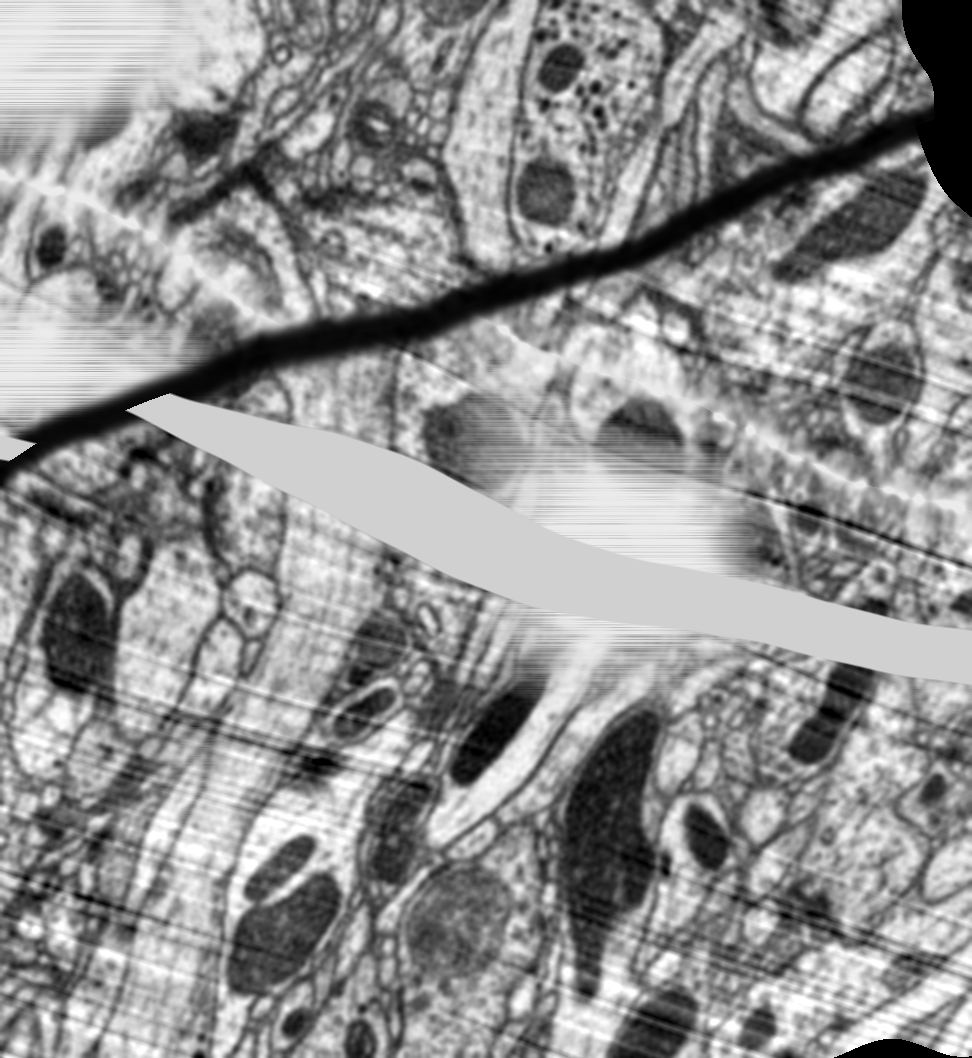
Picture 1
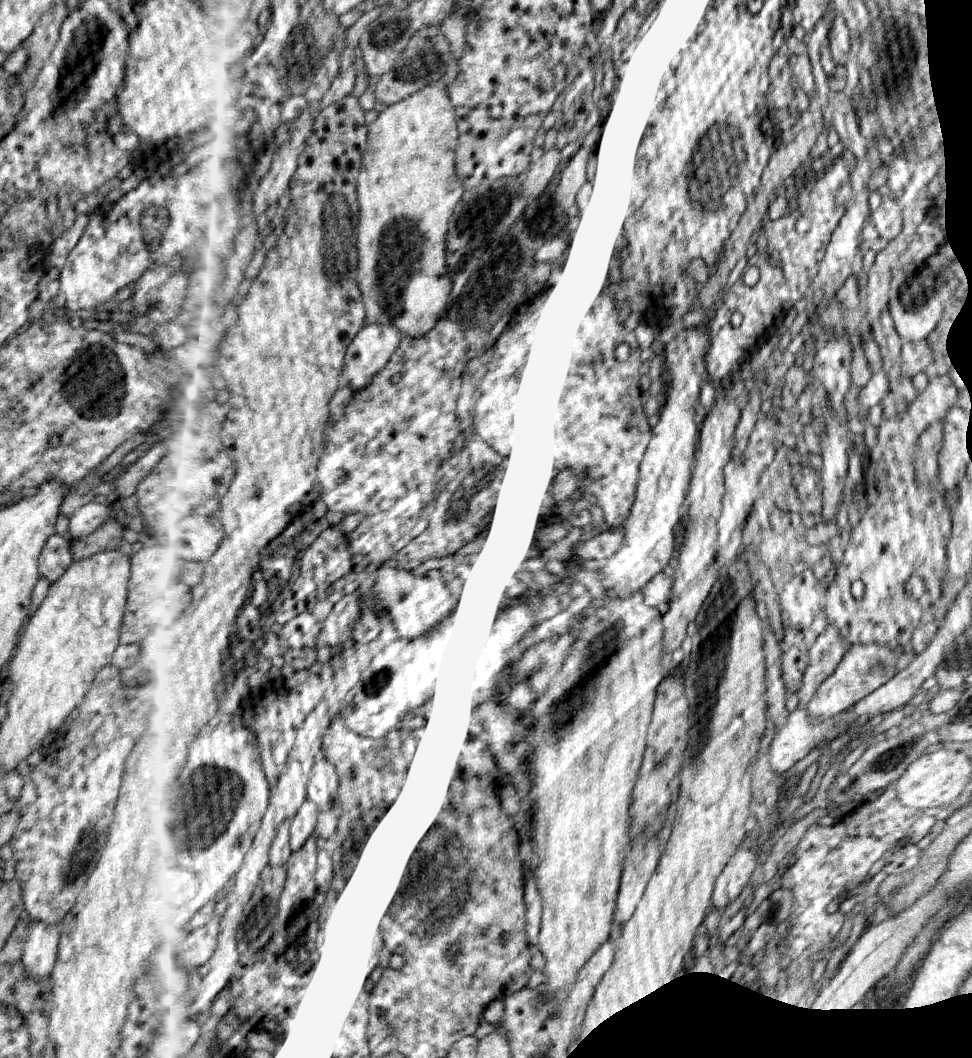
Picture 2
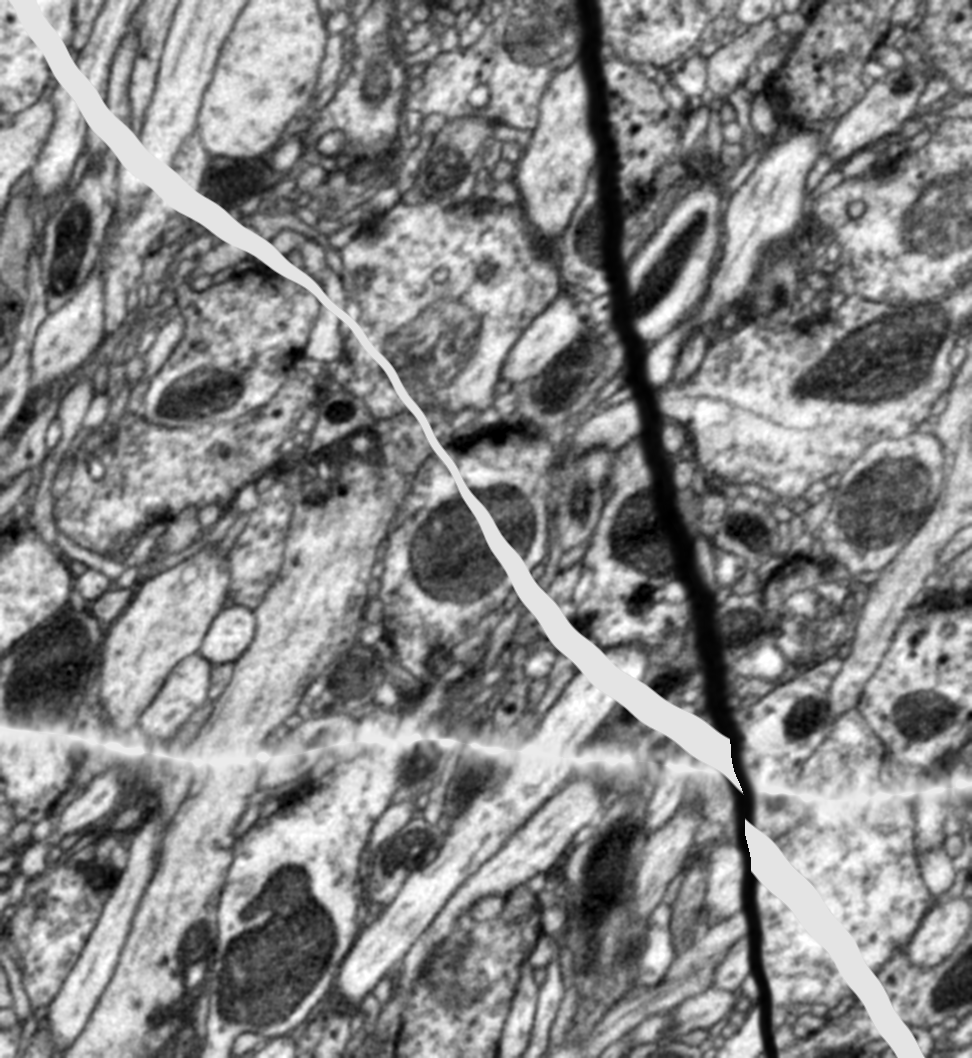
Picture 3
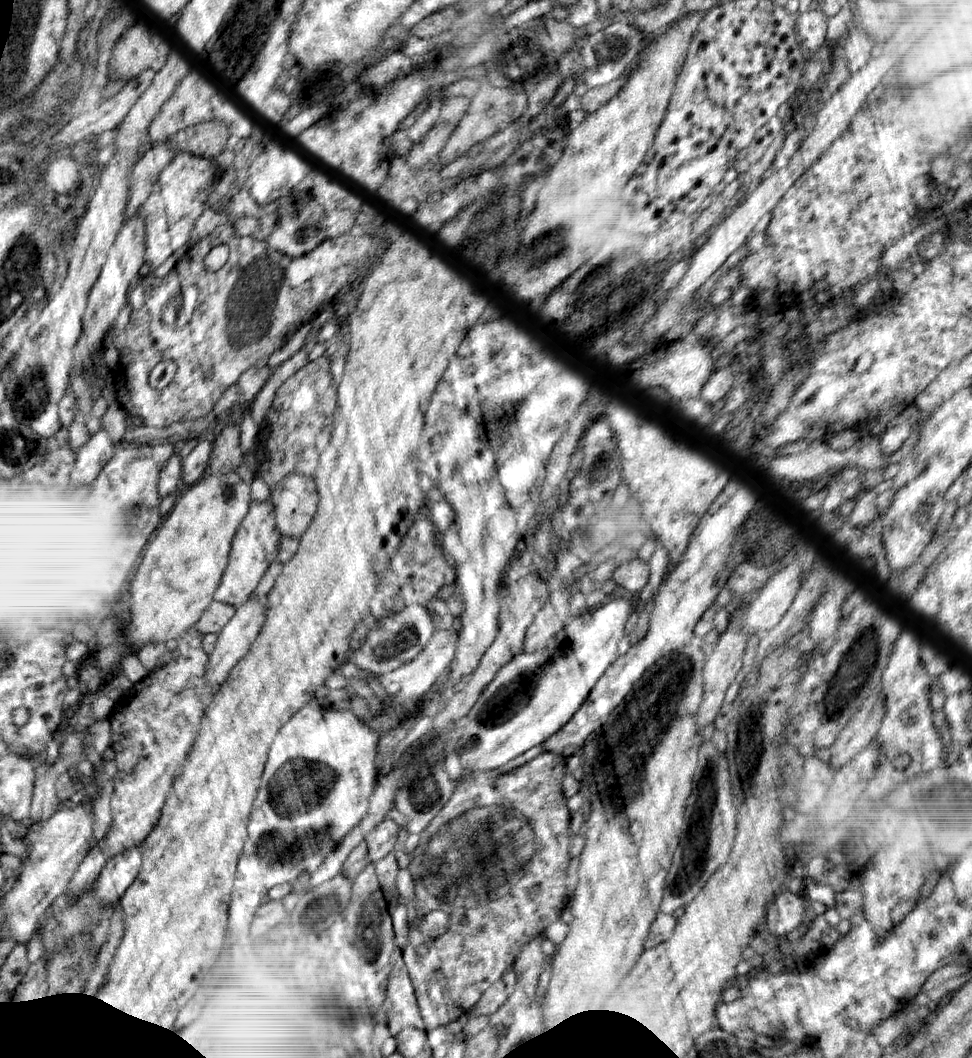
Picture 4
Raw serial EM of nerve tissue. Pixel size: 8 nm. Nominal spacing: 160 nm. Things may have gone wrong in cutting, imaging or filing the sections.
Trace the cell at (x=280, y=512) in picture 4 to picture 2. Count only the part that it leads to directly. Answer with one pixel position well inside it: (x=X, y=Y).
(x=196, y=540)

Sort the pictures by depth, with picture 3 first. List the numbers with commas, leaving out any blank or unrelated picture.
3, 1, 4, 2

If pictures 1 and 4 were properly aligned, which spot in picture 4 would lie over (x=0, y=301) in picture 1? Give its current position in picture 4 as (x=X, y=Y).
(x=105, y=209)

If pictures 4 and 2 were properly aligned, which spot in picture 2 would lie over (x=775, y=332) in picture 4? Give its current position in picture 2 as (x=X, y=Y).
(x=673, y=284)

